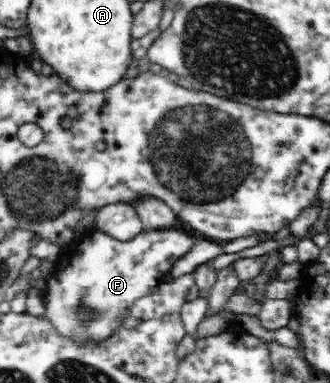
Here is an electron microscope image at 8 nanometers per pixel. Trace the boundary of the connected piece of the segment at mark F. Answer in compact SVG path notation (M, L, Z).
M186 228L143 229L130 241L120 241L102 230L88 230L62 247L59 259L52 264L52 273L48 271L43 289L46 313L42 316L60 335L78 343L106 340L136 300L169 280L172 265L190 253L197 240Z

